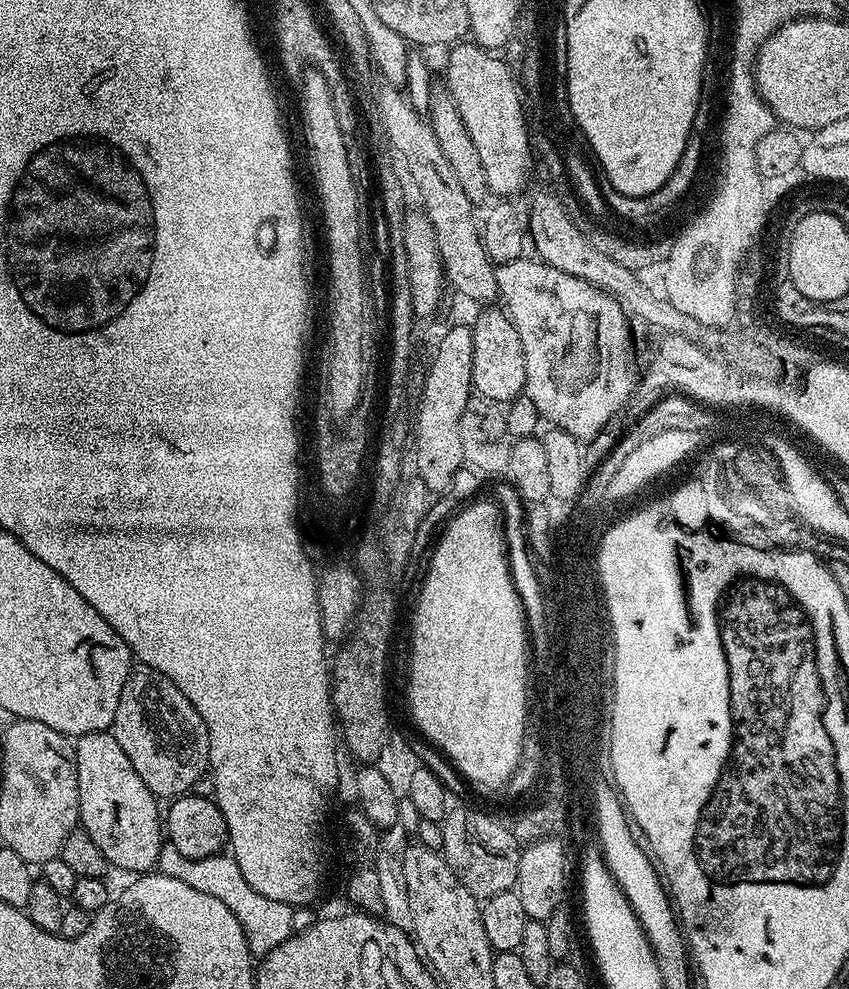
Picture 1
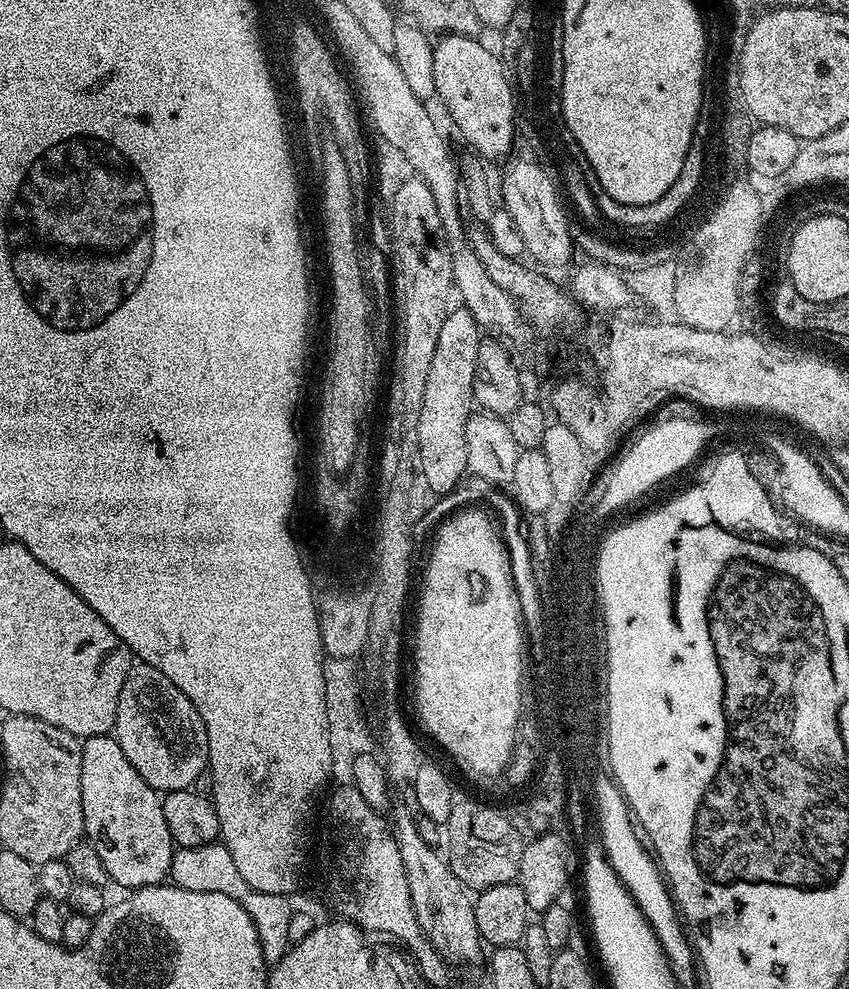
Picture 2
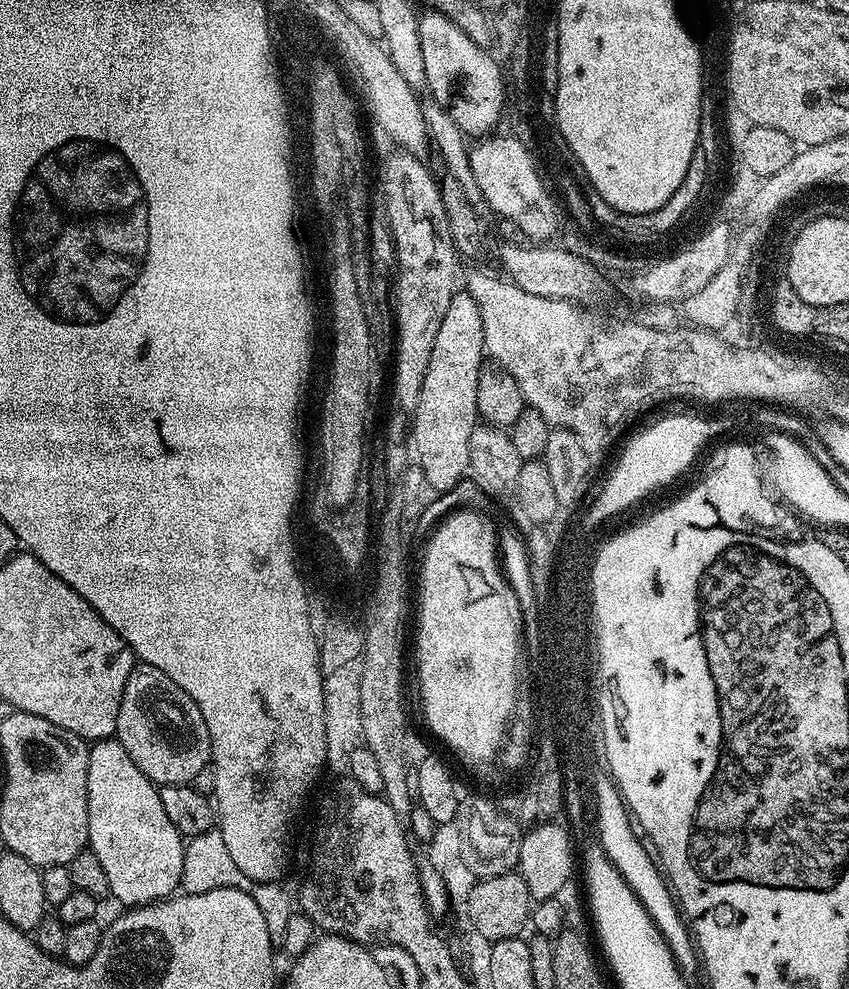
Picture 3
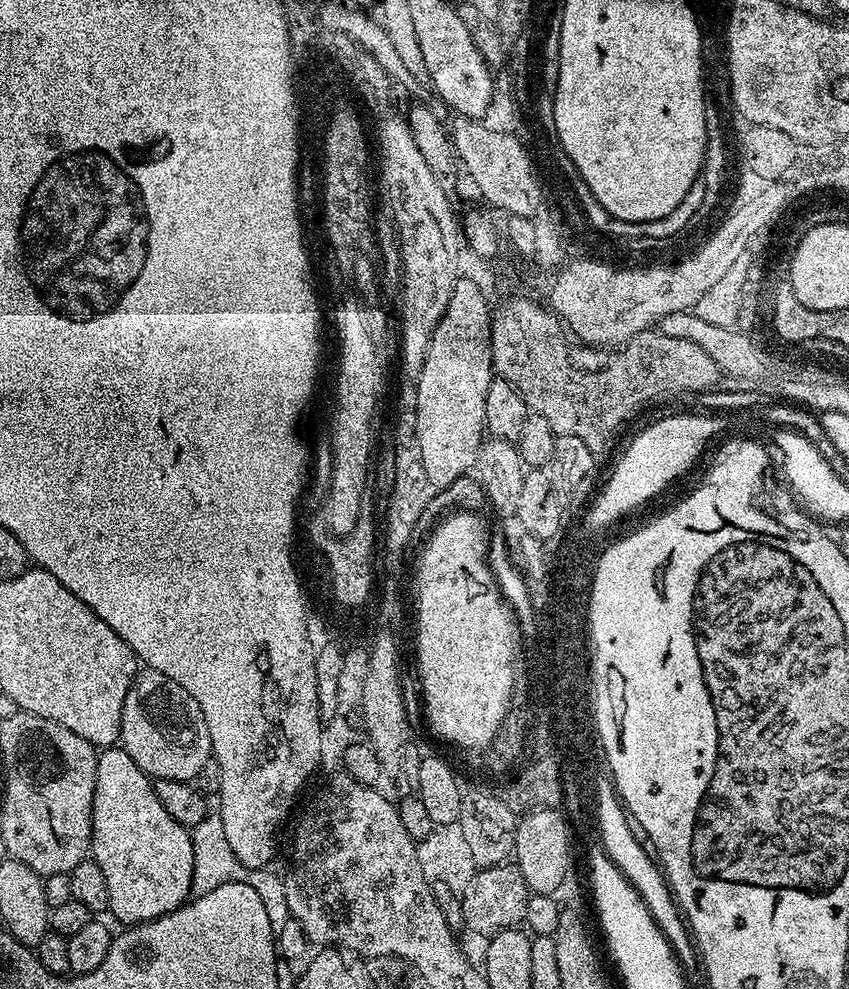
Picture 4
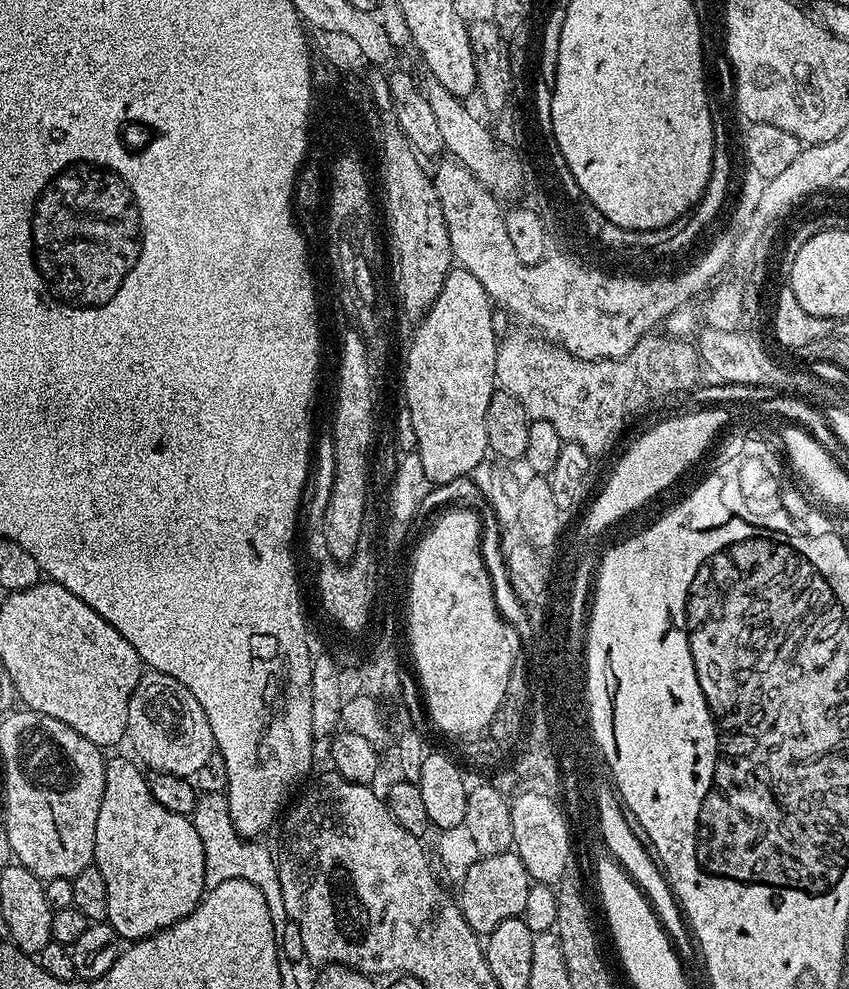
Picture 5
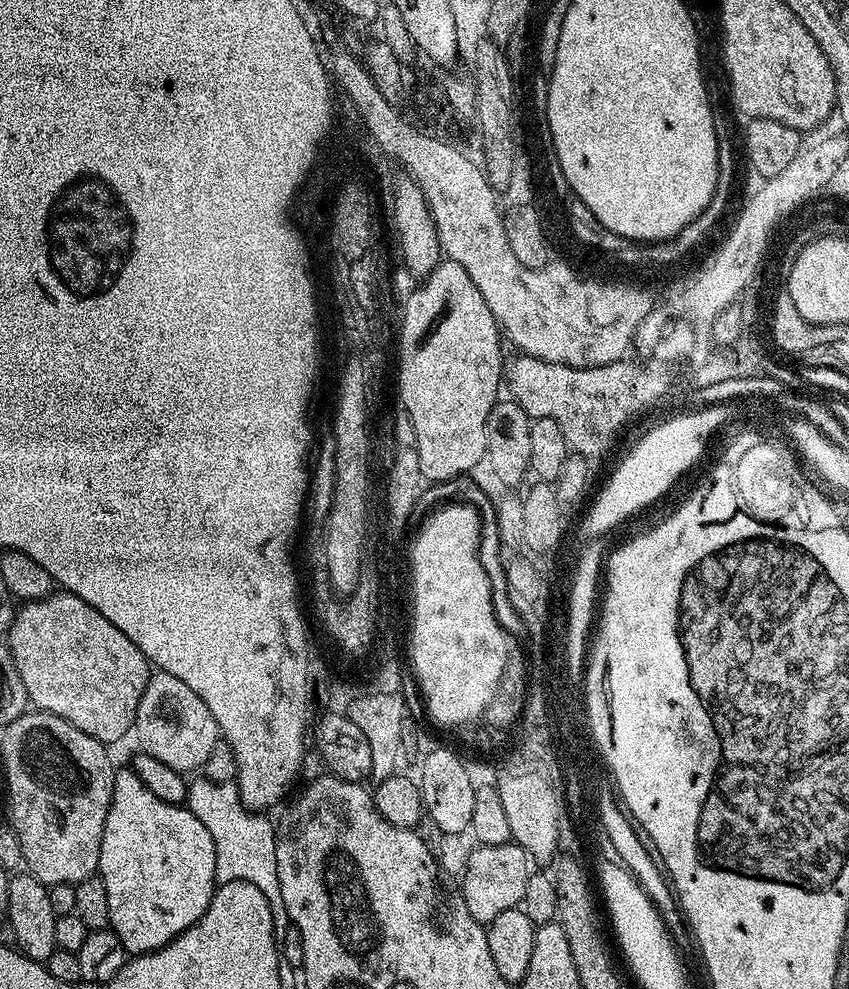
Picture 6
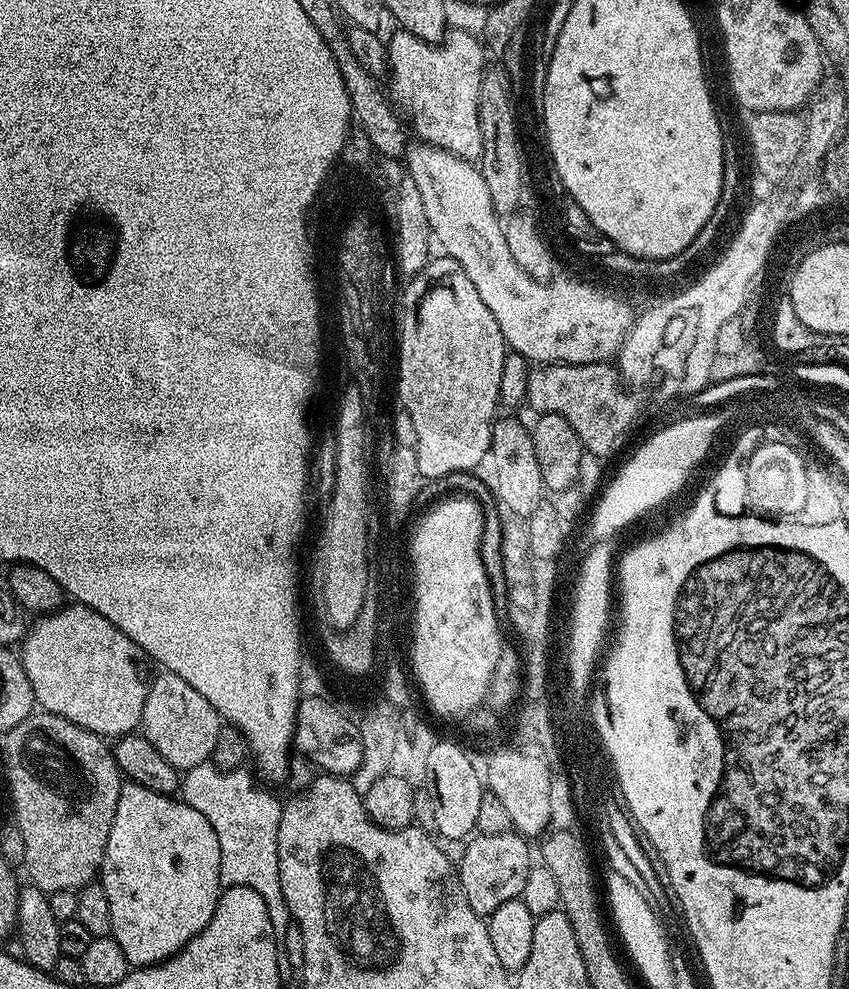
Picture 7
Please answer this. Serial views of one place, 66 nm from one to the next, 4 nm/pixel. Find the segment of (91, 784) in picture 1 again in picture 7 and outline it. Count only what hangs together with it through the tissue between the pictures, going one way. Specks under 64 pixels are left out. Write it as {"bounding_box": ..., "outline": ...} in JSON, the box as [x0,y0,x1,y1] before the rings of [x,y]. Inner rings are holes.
{"bounding_box":[98,782,222,968],"outline":[[[124,782],[120,785],[118,794],[118,810],[114,810],[114,822],[110,826],[110,838],[106,838],[104,863],[98,873],[99,883],[106,890],[106,898],[110,898],[110,922],[112,923],[112,939],[122,946],[122,954],[126,954],[129,965],[136,968],[146,968],[149,964],[160,964],[171,958],[175,952],[181,952],[214,918],[216,904],[220,900],[222,885],[220,883],[220,851],[218,850],[218,834],[214,834],[214,826],[194,810],[194,806],[185,804],[183,799],[173,798],[171,795],[155,792],[141,784]]]}

